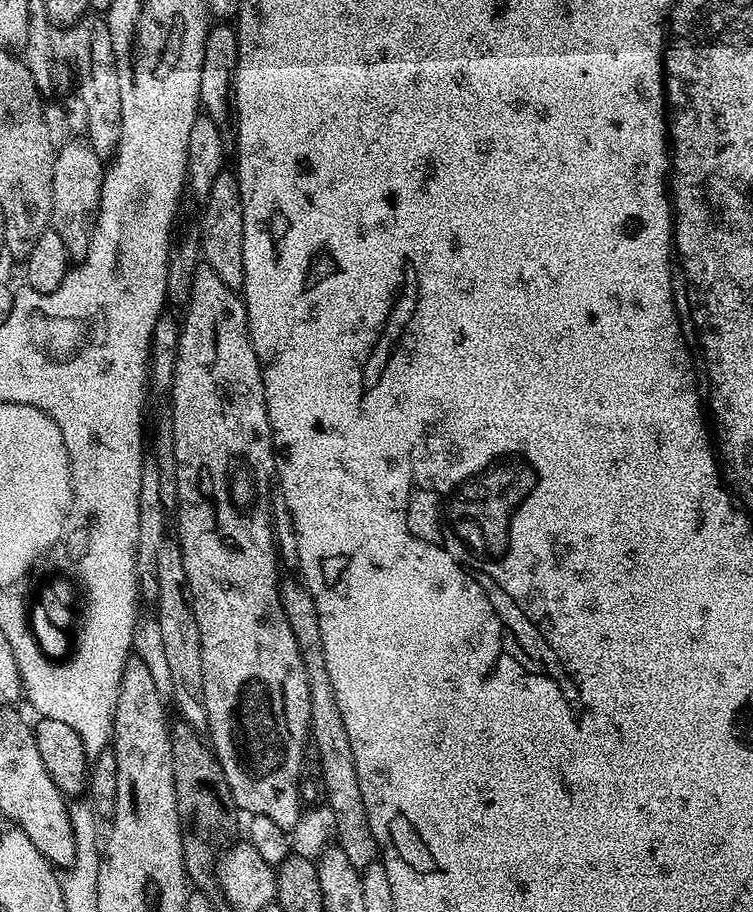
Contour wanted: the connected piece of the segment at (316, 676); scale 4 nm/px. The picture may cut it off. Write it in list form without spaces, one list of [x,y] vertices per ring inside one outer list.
[[[296,578],[281,579],[280,601],[282,610],[286,610],[286,622],[290,622],[290,630],[294,630],[294,642],[298,642],[302,666],[306,666],[306,682],[310,686],[310,740],[321,758],[326,804],[334,812],[337,822],[334,840],[342,854],[350,858],[350,866],[367,870],[375,860],[377,863],[378,845],[370,830],[362,786],[358,786],[358,770],[354,766],[354,750],[350,750],[350,734],[346,734],[342,710],[338,710],[338,698],[334,698],[334,686],[330,683],[330,670],[326,670],[326,650],[322,650],[322,626],[318,622],[318,610],[312,595]]]

